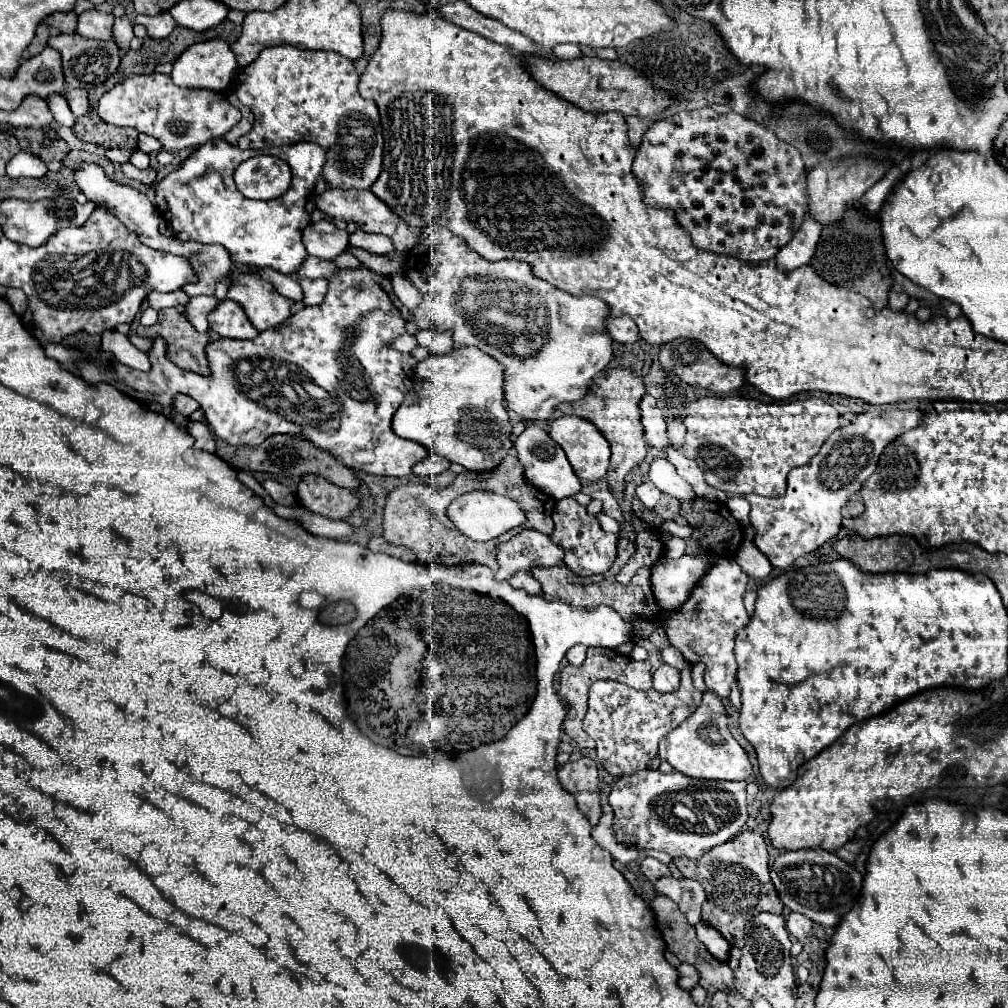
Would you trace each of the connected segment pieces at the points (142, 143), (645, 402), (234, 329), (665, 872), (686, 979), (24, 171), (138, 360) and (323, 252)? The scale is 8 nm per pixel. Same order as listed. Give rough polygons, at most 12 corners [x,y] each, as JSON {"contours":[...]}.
{"contours":[[[148,134],[138,136],[142,152],[158,152],[162,146]],[[642,396],[646,442],[658,450],[668,446],[666,422],[656,400]],[[222,300],[208,314],[222,338],[254,338],[258,330],[242,308]],[[646,858],[640,864],[650,882],[670,876],[668,866]],[[690,964],[678,966],[678,984],[692,990],[698,970]],[[18,152],[6,166],[12,178],[44,178],[48,170],[42,160]],[[116,330],[102,336],[102,348],[134,370],[150,370],[144,352]],[[320,220],[304,230],[308,254],[336,258],[350,246],[348,232]]]}

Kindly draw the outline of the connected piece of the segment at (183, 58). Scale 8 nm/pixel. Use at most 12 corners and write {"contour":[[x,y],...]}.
{"contour":[[228,42],[192,44],[172,62],[184,88],[226,92],[238,72]]}

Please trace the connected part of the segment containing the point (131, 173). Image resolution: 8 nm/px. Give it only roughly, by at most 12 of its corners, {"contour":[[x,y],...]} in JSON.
{"contour":[[122,164],[124,176],[146,186],[156,184],[156,170]]}

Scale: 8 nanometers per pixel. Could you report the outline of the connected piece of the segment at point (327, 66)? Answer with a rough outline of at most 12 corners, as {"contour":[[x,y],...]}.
{"contour":[[264,48],[234,94],[238,148],[316,142],[322,176],[368,190],[380,116],[336,52]]}

